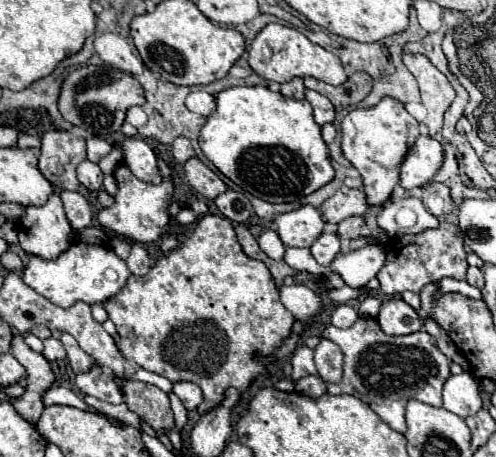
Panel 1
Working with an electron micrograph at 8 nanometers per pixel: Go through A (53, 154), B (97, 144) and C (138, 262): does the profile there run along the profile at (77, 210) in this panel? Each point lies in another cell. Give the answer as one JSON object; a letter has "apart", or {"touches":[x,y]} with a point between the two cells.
{"A":{"touches":[70,190]},"B":"apart","C":"apart"}

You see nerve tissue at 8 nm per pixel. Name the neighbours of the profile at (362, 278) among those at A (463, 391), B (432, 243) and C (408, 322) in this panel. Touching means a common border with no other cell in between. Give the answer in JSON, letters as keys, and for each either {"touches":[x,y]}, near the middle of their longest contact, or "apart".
{"A":"apart","B":{"touches":[384,263]},"C":"apart"}

